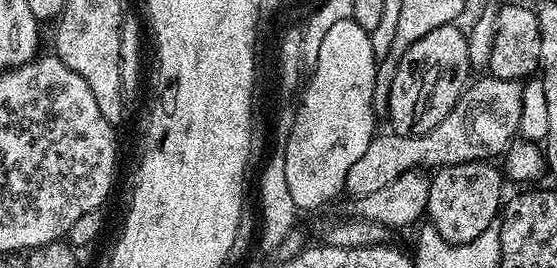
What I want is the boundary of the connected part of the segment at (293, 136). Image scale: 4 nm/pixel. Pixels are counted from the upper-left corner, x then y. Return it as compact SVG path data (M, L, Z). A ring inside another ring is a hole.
M353 18L339 20L339 24L331 24L327 28L327 36L323 36L323 44L319 44L319 56L312 67L313 75L304 83L301 94L301 107L293 114L293 127L284 139L285 171L287 185L291 191L291 200L295 200L298 211L317 210L325 206L338 193L345 189L347 172L359 156L367 149L367 144L375 137L373 130L373 89L375 88L375 72L378 58L371 52L369 32L364 30Z

